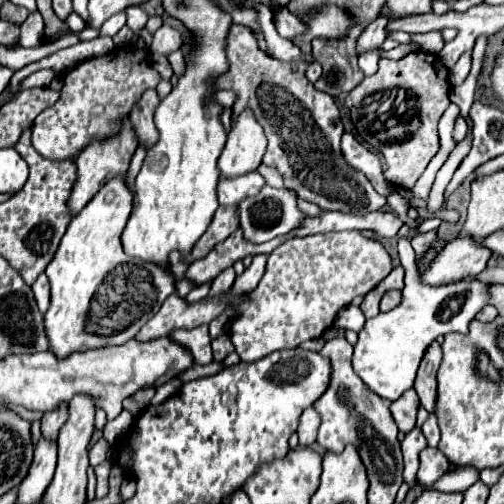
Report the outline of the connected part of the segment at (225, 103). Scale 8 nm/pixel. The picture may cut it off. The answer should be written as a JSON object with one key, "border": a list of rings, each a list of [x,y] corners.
{"border":[[[220,90],[215,93],[214,100],[224,108],[231,108],[236,100],[236,95],[232,91]]]}

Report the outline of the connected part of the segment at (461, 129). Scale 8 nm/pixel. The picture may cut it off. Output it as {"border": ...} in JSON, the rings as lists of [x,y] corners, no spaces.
{"border":[[[459,113],[457,119],[455,119],[455,129],[453,129],[453,141],[455,143],[461,143],[465,139],[465,133],[467,133],[467,123],[463,119],[463,115]]]}

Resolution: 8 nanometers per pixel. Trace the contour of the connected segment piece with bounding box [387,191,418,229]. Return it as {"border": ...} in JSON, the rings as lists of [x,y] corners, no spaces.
{"border":[[[395,191],[390,194],[389,197],[387,197],[387,202],[389,203],[391,208],[399,215],[401,220],[408,223],[411,229],[416,229],[418,227],[417,221],[410,219],[407,216],[409,202],[405,197]]]}

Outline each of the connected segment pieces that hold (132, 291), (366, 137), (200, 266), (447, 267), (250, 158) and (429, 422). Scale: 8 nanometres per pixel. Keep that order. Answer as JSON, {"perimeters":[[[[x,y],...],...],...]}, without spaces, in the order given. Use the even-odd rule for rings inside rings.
{"perimeters":[[[[117,175],[109,183],[105,183],[99,193],[71,219],[61,245],[47,265],[45,275],[51,283],[51,307],[45,313],[45,329],[51,343],[51,351],[63,359],[75,351],[87,351],[107,345],[121,345],[135,337],[135,333],[151,319],[163,301],[175,291],[173,275],[163,271],[163,267],[155,267],[155,263],[145,263],[143,259],[135,259],[125,255],[121,247],[121,233],[131,215],[133,193],[127,187],[125,175]]],[[[409,53],[399,61],[381,59],[375,75],[365,77],[345,99],[359,137],[385,157],[385,179],[413,187],[439,151],[437,123],[449,105],[447,67],[431,53]],[[419,101],[419,105],[417,105]]],[[[237,229],[229,239],[225,239],[225,243],[219,243],[207,257],[191,263],[185,277],[195,287],[199,287],[203,283],[213,281],[223,269],[231,267],[235,261],[245,259],[247,255],[259,255],[259,253],[269,255],[277,245],[281,245],[285,241],[287,241],[285,237],[281,237],[281,239],[277,237],[275,241],[267,241],[267,243],[261,243],[261,245],[251,245],[249,241],[243,239],[241,229]]],[[[451,239],[431,267],[423,273],[421,281],[427,285],[443,285],[459,281],[467,275],[477,275],[487,267],[491,255],[491,249],[477,247],[473,239]]],[[[245,109],[231,123],[227,143],[219,157],[219,171],[223,177],[239,177],[255,171],[267,149],[267,137],[263,127],[253,117],[251,109]]],[[[430,414],[421,429],[427,440],[428,446],[436,448],[441,436],[436,416]]]]}

